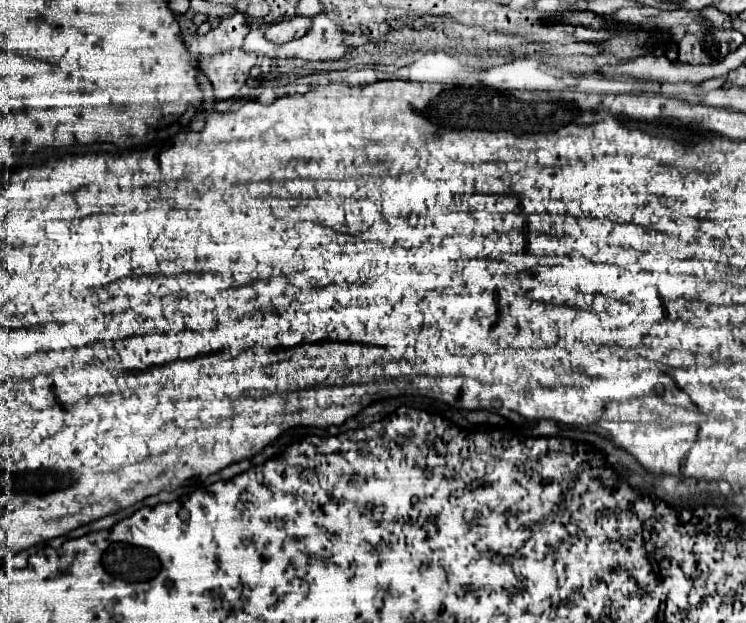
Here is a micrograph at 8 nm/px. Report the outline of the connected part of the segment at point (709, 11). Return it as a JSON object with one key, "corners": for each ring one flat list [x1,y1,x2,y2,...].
{"corners":[[706,7,700,11,705,19,712,23,713,28,721,28,725,20,730,20,730,16,714,7]]}

